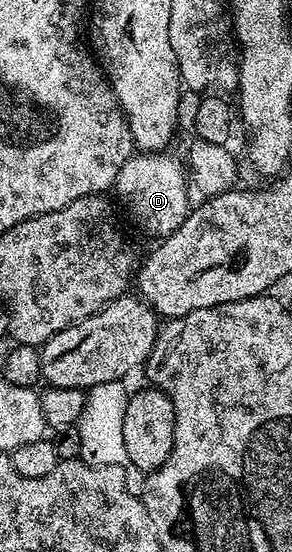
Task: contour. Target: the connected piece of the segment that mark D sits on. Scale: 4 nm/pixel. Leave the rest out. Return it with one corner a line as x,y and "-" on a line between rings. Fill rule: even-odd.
169,152
136,153
125,161
115,181
115,194
129,213
146,229
165,237
182,225
190,210
188,175
185,166

